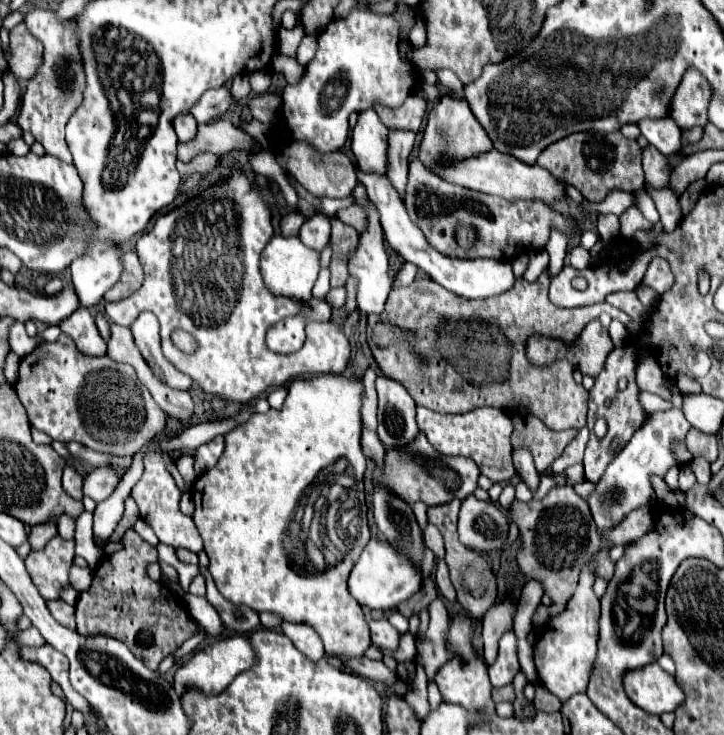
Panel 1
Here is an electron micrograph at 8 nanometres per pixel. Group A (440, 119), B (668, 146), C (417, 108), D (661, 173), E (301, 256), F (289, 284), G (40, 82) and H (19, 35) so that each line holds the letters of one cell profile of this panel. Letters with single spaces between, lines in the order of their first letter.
A
B
C
D
E F
G
H

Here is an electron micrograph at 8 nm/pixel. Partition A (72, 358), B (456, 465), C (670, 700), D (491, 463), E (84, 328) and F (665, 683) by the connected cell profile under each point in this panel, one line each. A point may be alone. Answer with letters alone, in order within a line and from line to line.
A
B
C F
D
E

